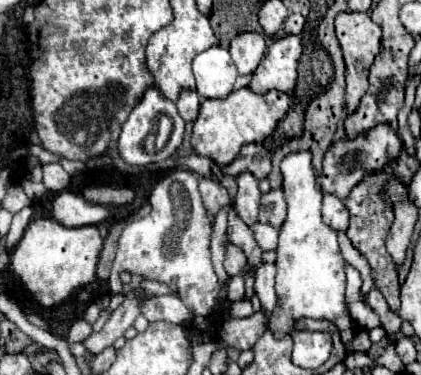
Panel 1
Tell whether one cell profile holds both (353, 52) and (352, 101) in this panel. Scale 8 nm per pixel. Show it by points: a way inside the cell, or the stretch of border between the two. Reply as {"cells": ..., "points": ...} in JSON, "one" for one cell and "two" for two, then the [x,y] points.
{"cells":"one","points":[[361,81]]}

